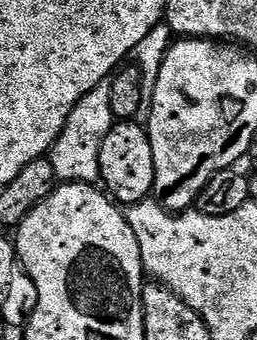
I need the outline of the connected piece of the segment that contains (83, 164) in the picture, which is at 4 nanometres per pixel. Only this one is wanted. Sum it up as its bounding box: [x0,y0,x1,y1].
[48,86,115,185]

